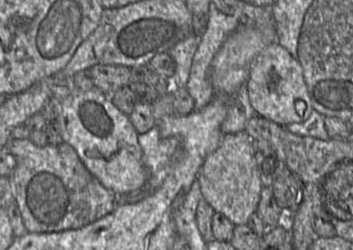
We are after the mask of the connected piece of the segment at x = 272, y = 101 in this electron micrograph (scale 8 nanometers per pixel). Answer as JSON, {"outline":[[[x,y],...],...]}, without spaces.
{"outline":[[[278,42],[267,46],[256,57],[251,66],[247,87],[249,100],[255,111],[279,125],[304,122],[313,110],[300,62]]]}

